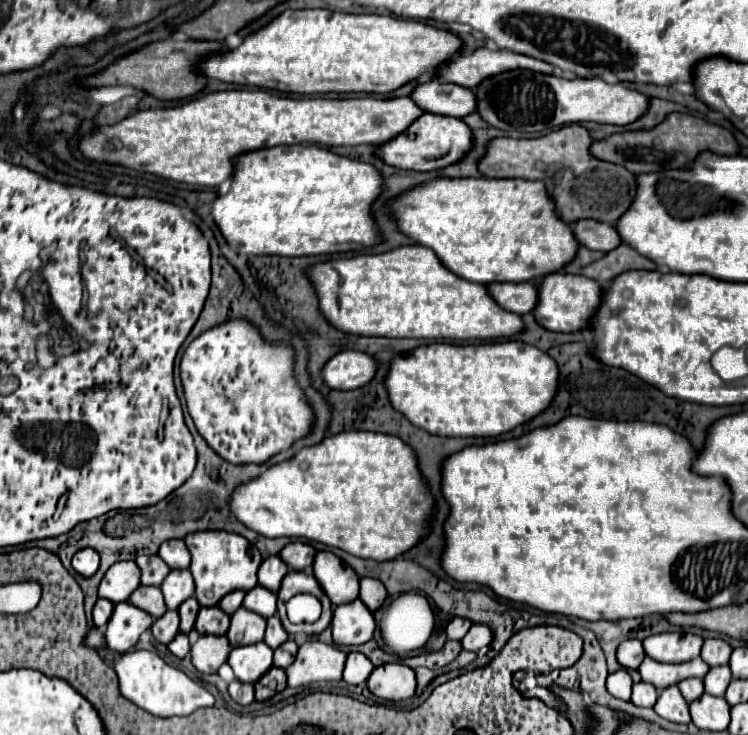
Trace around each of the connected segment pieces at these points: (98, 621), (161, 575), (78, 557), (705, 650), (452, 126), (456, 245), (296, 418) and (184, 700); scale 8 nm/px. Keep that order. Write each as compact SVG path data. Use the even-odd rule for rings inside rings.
M98 598L98 602L94 604L94 624L98 628L104 628L106 622L108 622L108 618L112 616L112 610L114 610L114 604L112 602Z
M138 556L136 564L140 568L140 582L144 586L160 586L170 572L160 556Z
M84 548L78 554L74 554L72 568L82 576L92 576L98 570L98 562L100 562L98 552L92 548Z
M708 638L708 640L704 640L700 656L710 666L722 666L722 664L728 664L730 654L732 654L732 646L726 640L722 640L722 638Z
M424 114L418 118L418 122L414 122L414 126L410 126L410 130L406 130L406 134L400 134L398 138L390 140L386 146L380 146L378 156L386 164L396 168L432 172L460 162L472 150L472 146L474 146L474 134L460 118Z
M436 178L392 200L390 206L394 208L394 216L404 234L414 238L418 244L432 248L448 270L478 284L530 282L544 278L560 272L576 258L580 248L570 224L558 216L554 198L546 192L544 182L504 178Z
M230 318L194 338L180 358L180 378L188 412L206 444L230 464L264 464L288 450L314 428L314 410L296 382L292 344L270 344L244 318Z
M130 650L116 658L114 670L120 678L120 692L124 698L132 700L136 706L148 710L156 716L186 716L198 708L214 706L214 696L194 680L190 680L182 670L168 666L156 652Z

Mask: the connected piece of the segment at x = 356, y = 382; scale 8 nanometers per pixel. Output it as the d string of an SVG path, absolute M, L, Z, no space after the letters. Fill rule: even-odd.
M358 350L336 354L322 370L324 382L336 390L354 390L368 384L376 374L376 360Z

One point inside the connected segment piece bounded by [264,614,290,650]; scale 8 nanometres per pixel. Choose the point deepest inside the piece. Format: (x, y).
(275, 634)

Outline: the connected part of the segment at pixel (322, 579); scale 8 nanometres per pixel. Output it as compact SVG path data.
M318 552L314 560L314 576L326 590L334 606L358 598L358 574L332 552Z

